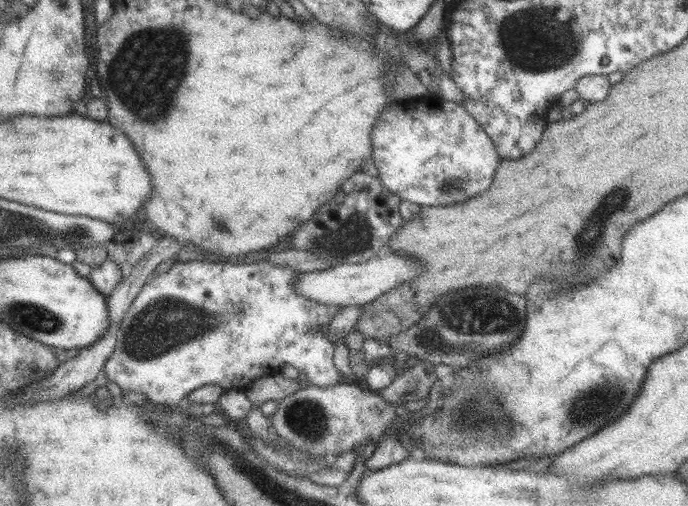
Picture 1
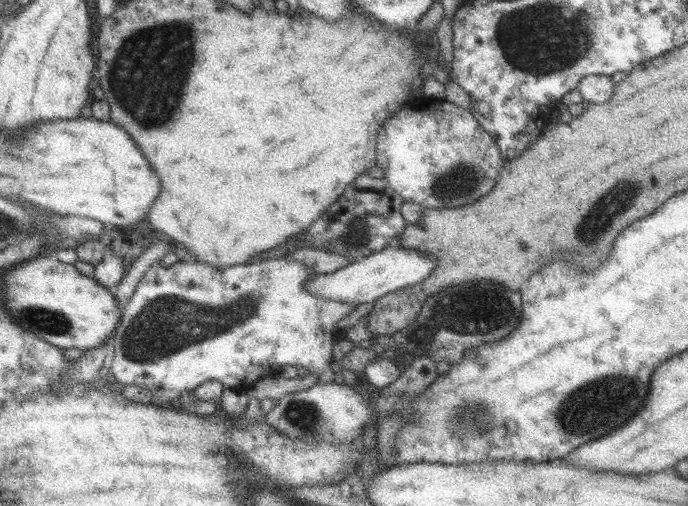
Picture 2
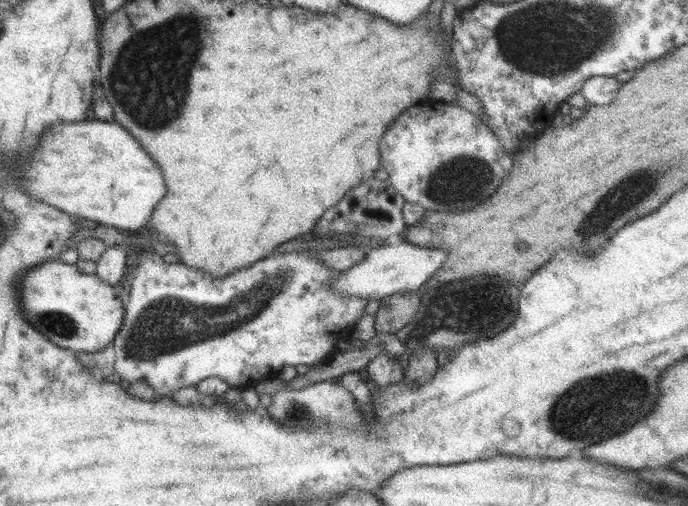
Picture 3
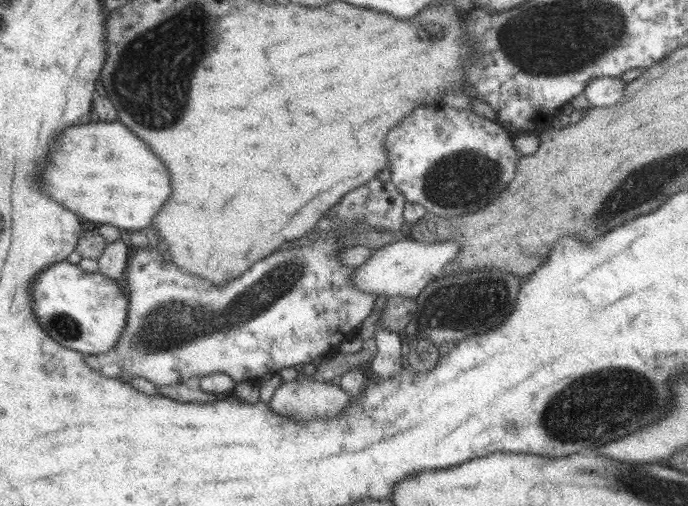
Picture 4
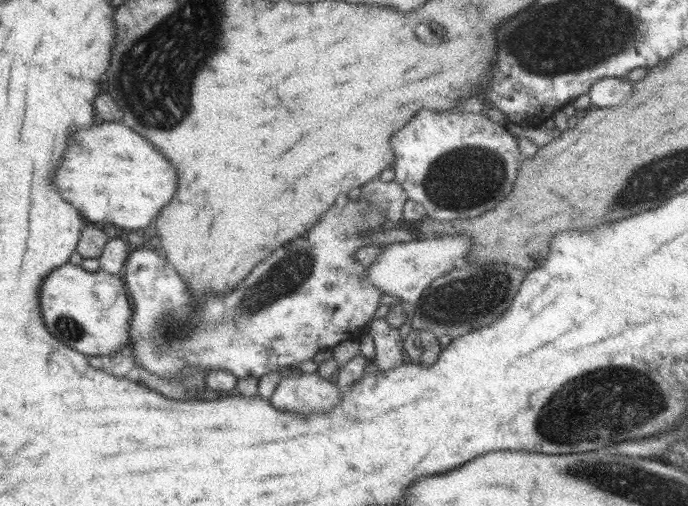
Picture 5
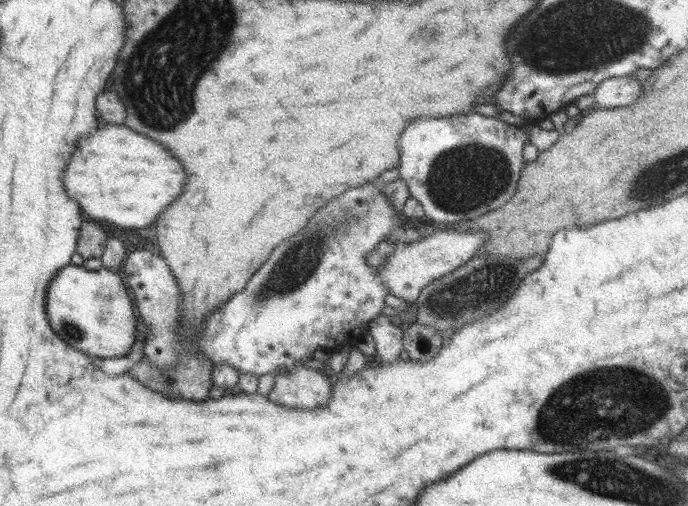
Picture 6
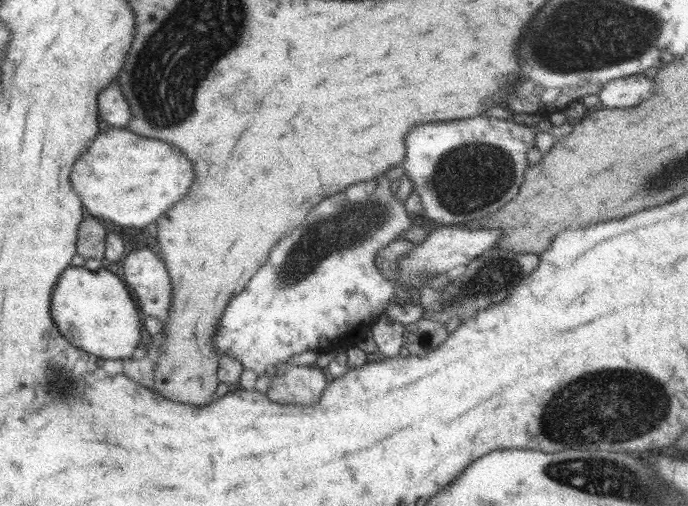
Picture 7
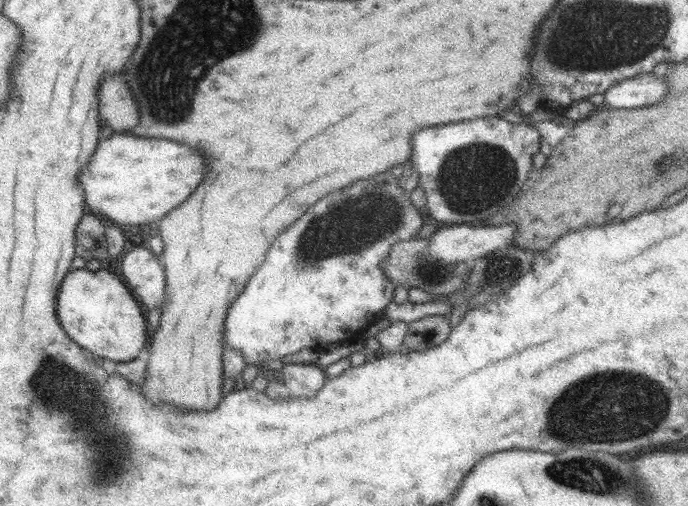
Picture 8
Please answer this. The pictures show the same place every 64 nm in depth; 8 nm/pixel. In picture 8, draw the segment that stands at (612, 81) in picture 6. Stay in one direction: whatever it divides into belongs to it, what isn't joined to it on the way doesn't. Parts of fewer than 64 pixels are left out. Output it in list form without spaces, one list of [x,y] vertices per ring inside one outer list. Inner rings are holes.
[[[642,73],[619,80],[603,92],[603,104],[613,111],[641,108],[661,102],[667,94],[667,83],[653,73]]]

